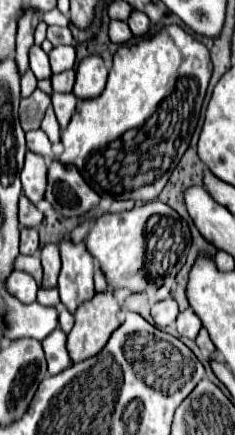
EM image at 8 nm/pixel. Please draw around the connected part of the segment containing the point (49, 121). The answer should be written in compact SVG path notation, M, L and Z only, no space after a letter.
M52 107L46 111L44 121L42 121L42 131L48 135L48 139L52 143L53 150L55 151L55 158L58 159L59 155L63 152L63 145L61 144L61 129L56 121L56 115L52 111Z

